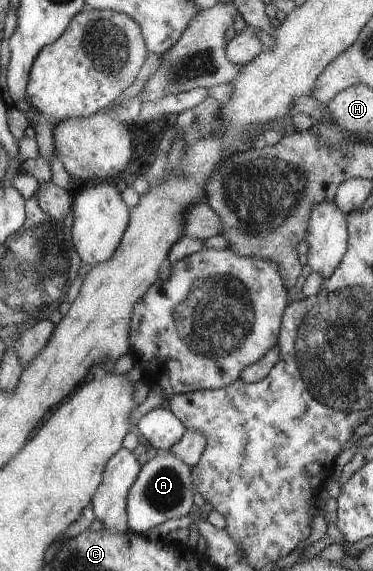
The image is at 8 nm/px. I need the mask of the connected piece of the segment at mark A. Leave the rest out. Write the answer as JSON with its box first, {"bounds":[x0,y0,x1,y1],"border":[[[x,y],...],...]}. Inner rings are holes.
{"bounds":[126,450,196,534],"border":[[[169,450],[159,452],[152,460],[144,463],[130,487],[126,501],[128,530],[143,534],[148,528],[158,526],[170,518],[182,518],[189,514],[194,506],[192,497],[196,493],[191,468]]]}

